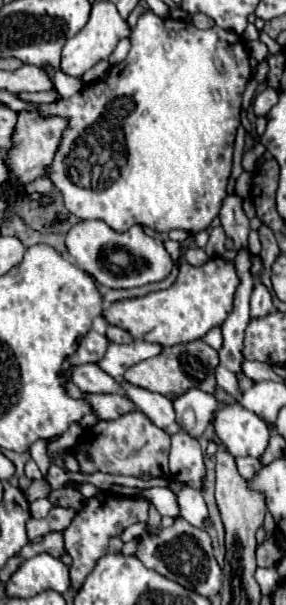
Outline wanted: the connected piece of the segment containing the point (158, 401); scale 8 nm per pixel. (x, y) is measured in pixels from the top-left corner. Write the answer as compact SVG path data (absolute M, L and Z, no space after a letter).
M120 381L120 387L124 391L124 395L138 407L138 411L142 411L156 427L164 429L166 433L176 433L182 431L176 425L174 419L174 407L172 401L160 393L152 393L148 389L142 389L138 385L132 385L128 381Z

